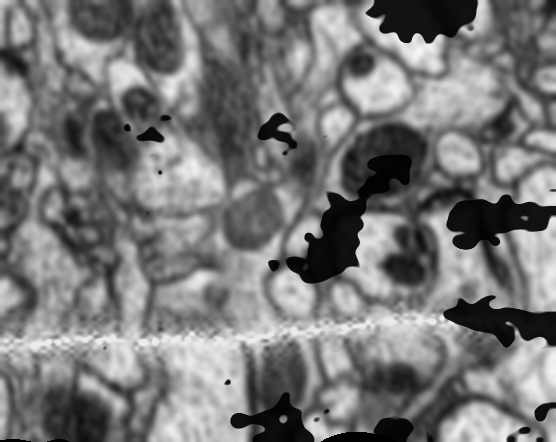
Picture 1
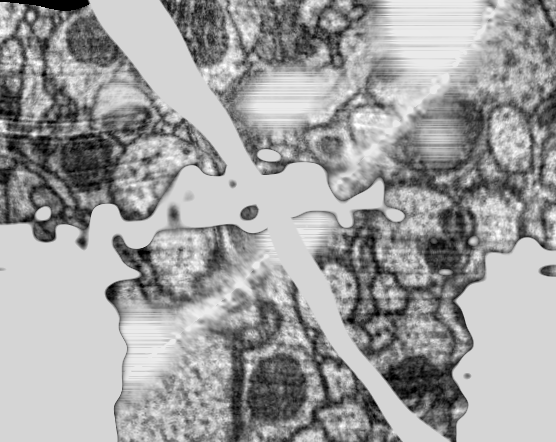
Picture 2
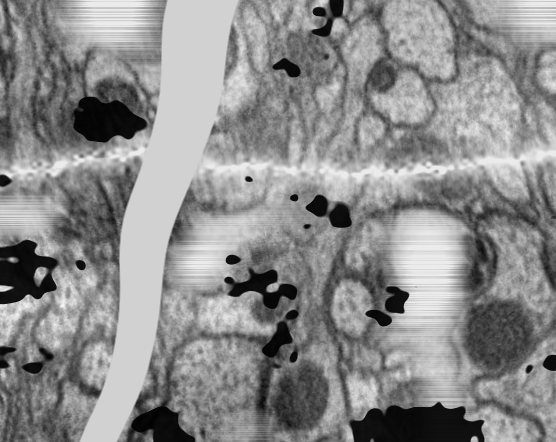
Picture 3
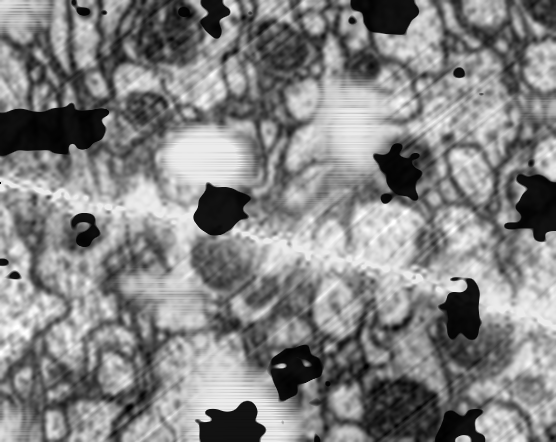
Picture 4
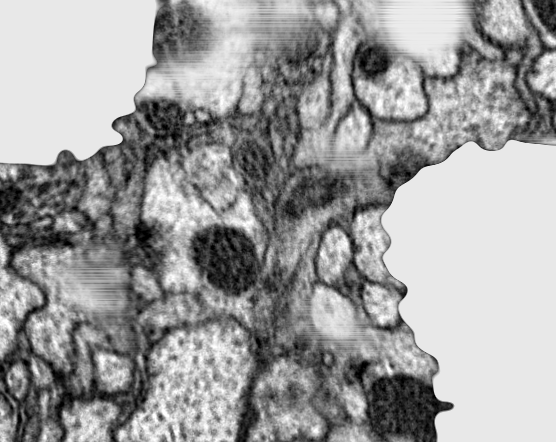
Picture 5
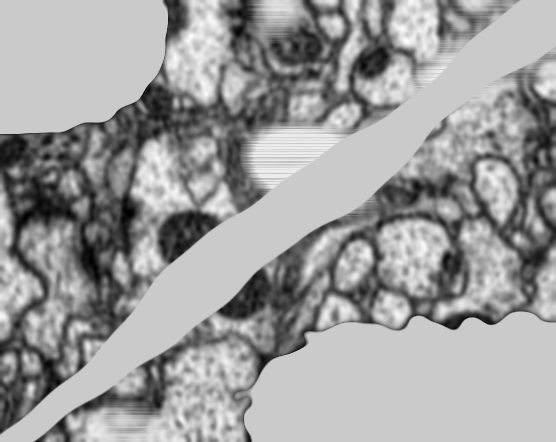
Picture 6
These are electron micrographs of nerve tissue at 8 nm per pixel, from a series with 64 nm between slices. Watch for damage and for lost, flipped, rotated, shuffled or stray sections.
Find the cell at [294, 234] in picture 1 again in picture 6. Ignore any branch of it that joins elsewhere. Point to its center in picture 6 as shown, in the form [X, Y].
[352, 268]

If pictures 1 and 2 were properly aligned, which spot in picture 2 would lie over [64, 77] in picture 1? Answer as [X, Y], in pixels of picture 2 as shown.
[45, 103]

